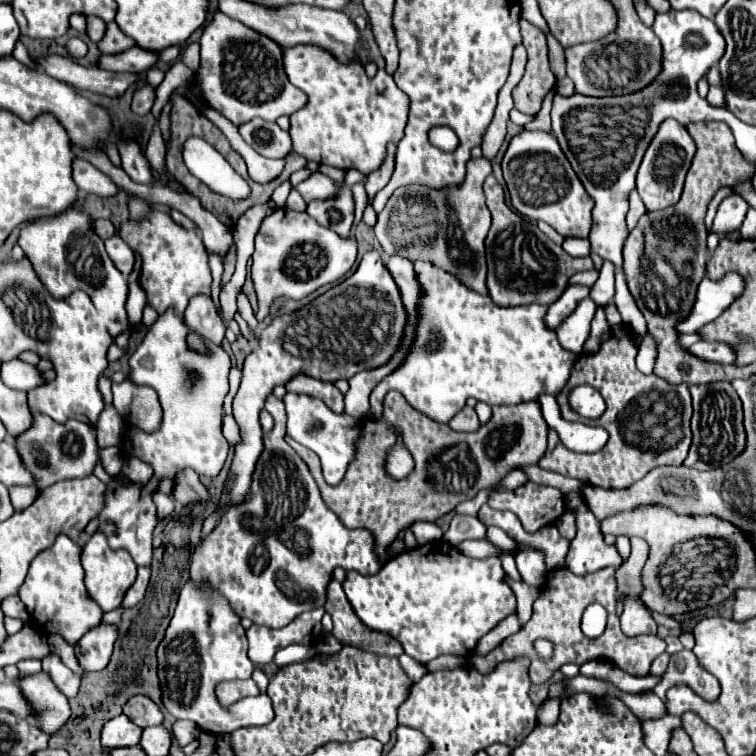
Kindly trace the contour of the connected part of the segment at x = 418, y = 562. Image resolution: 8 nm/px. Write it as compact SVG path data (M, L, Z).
M445 541L403 551L389 559L377 575L365 577L349 571L343 591L365 625L393 635L419 663L429 663L439 655L469 657L483 635L505 615L517 611L515 595L505 583L497 557L471 559Z

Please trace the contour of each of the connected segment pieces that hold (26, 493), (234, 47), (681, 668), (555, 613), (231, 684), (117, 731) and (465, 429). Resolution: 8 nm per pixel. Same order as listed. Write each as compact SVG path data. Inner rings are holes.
M13 487L13 489L9 489L9 493L11 493L11 503L13 503L15 511L27 509L37 499L37 493L33 493L33 489L25 489L25 487Z
M221 11L213 15L211 23L203 31L197 83L203 89L207 103L235 125L255 117L277 121L281 115L293 115L307 105L307 95L291 85L283 71L281 47L277 47L269 37L255 33Z
M693 651L675 653L669 661L667 671L663 673L661 683L653 691L661 697L663 703L667 703L665 693L669 687L675 687L675 685L687 685L689 689L693 689L699 697L707 701L715 701L721 693L719 681L699 665Z
M607 567L607 569L597 571L597 573L589 573L589 575L573 575L567 569L551 571L547 577L547 585L543 589L543 595L533 603L533 615L527 621L527 625L521 627L515 635L507 637L489 655L471 655L469 663L471 663L471 667L475 667L481 673L489 673L503 659L529 657L531 659L529 673L531 673L531 681L535 685L547 683L555 675L555 671L559 671L559 667L565 663L583 665L585 661L591 661L591 659L607 659L631 675L645 677L649 673L653 659L665 651L666 644L657 635L639 635L636 637L625 635L621 631L619 619L615 615L615 603L617 603L617 599L615 599L615 569L613 567ZM589 603L601 603L609 613L607 629L597 639L587 639L579 627L581 615ZM535 639L547 639L553 643L555 655L549 661L543 661L537 655L537 651L533 647Z
M253 679L247 681L225 681L217 685L217 699L221 705L233 705L239 699L259 695L259 687Z
M119 715L103 725L101 731L101 745L109 745L109 749L123 747L123 745L137 745L141 741L143 729L133 725L127 715Z
M463 407L451 421L449 421L449 427L453 431L459 431L459 433L471 433L471 431L477 431L479 429L479 419L477 419L477 413L473 407Z

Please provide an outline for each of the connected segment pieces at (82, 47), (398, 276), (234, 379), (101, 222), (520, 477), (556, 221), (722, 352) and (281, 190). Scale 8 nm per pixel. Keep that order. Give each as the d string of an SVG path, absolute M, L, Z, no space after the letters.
M69 39L69 43L67 43L67 49L69 49L69 53L73 55L73 57L85 57L87 55L87 45L81 41L81 39Z
M393 253L393 255L389 255L389 257L385 259L385 267L389 269L393 281L397 283L397 287L399 287L399 291L401 291L401 299L403 299L405 311L415 315L417 297L419 297L421 293L417 293L417 279L415 279L411 261L405 259L405 257L399 257L397 253Z
M233 367L233 369L231 369L229 383L231 383L231 389L229 389L227 397L225 397L225 413L227 413L227 415L231 415L231 401L233 401L235 393L237 393L237 389L239 389L239 383L241 383L241 371L239 371L237 367Z
M95 219L91 221L91 229L93 233L97 233L101 239L107 239L111 235L115 235L115 225L109 219Z
M513 469L513 471L509 471L509 473L499 481L499 489L515 489L515 487L523 485L525 481L527 481L527 477L525 477L521 471Z
M521 131L515 135L503 157L503 177L511 205L522 216L545 221L563 237L587 237L595 201L563 155L555 135L545 131Z
M699 341L691 345L689 351L697 353L697 357L705 357L705 361L717 361L721 365L731 365L737 359L735 349L721 341Z
M285 181L285 183L281 183L275 191L273 191L273 195L271 195L271 203L275 205L275 207L285 207L285 201L287 201L287 195L289 195L289 191L291 191L291 185L289 185L289 181Z

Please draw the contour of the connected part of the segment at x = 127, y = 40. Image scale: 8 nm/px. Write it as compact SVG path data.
M113 21L113 23L107 25L107 33L105 33L103 41L99 43L99 49L101 49L103 53L123 53L123 51L127 51L127 49L133 47L133 45L135 45L135 41L133 41L131 37L127 37L127 35L119 29L119 25Z

